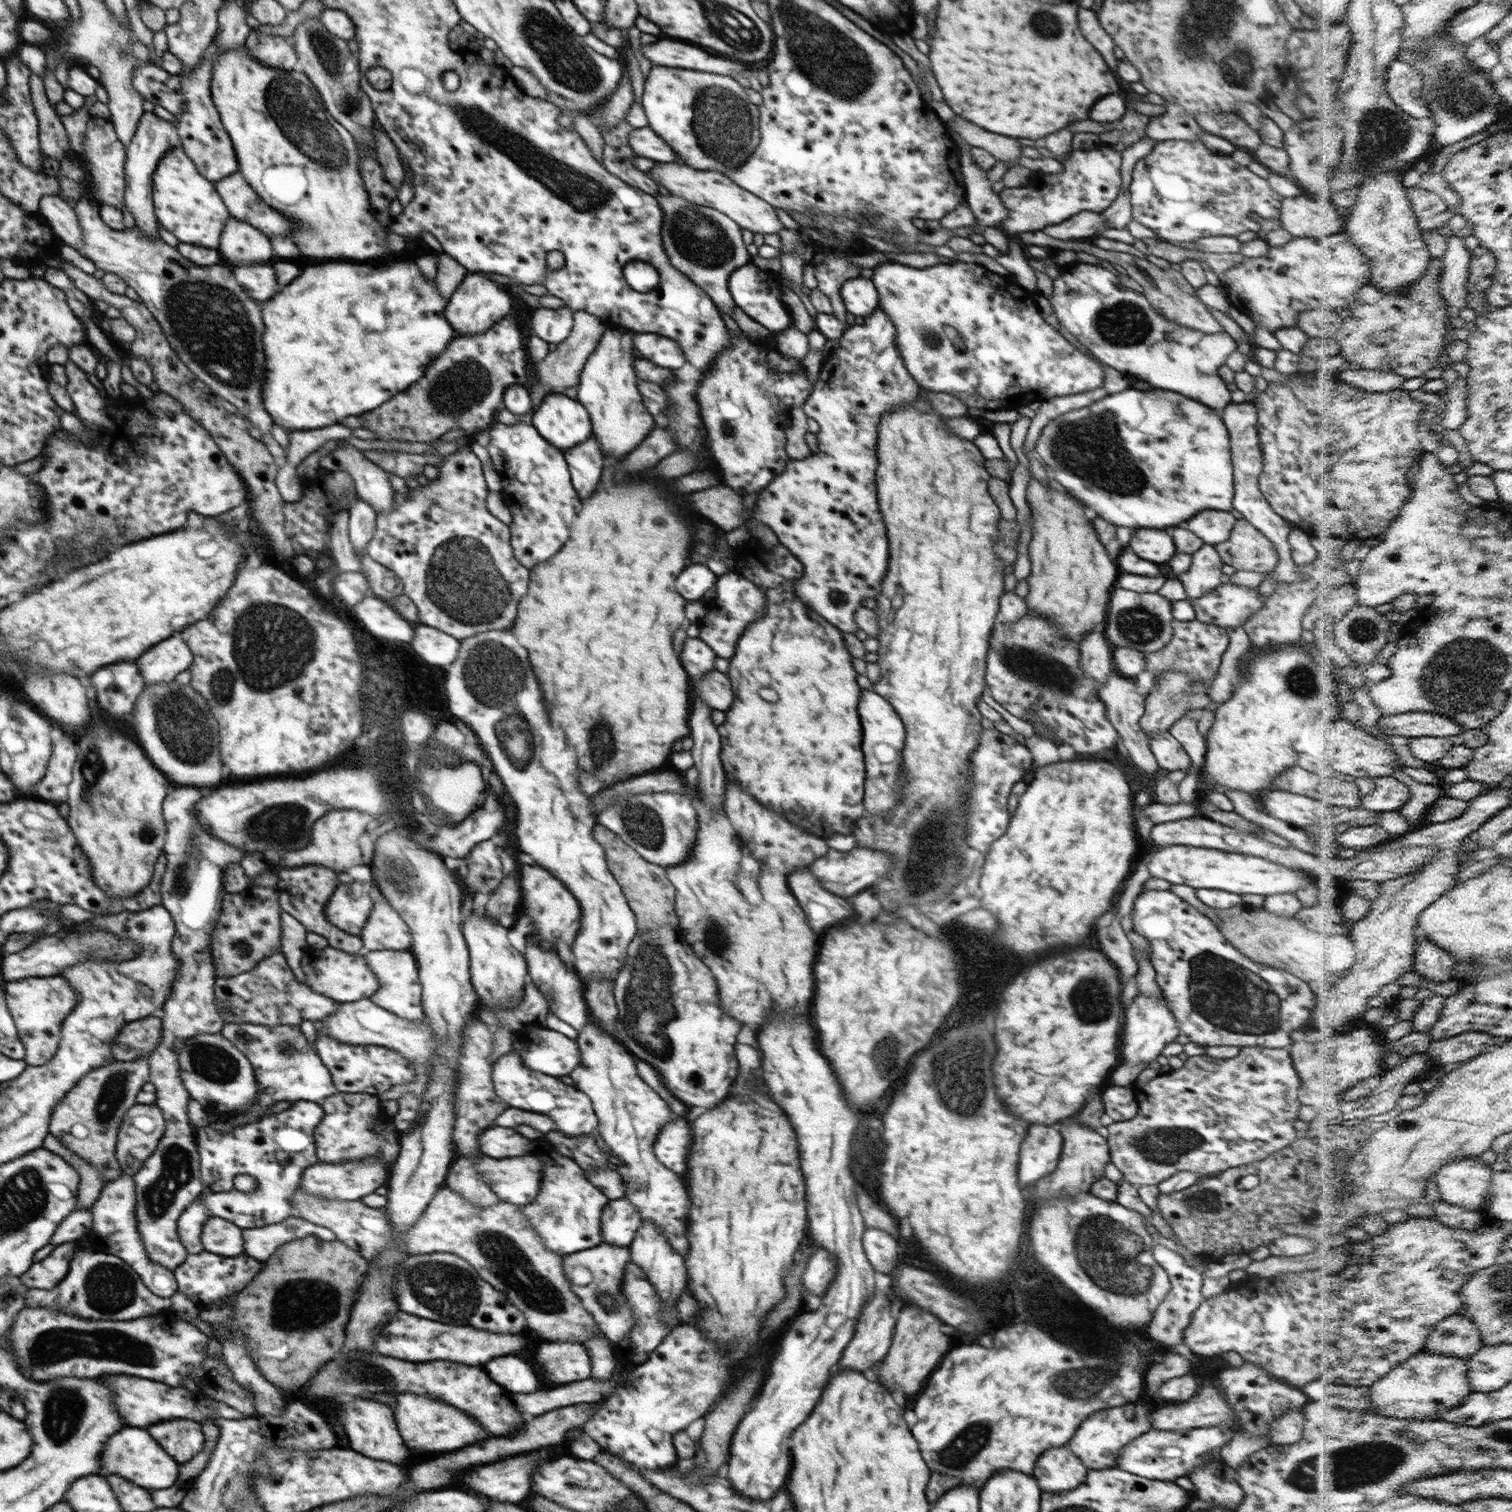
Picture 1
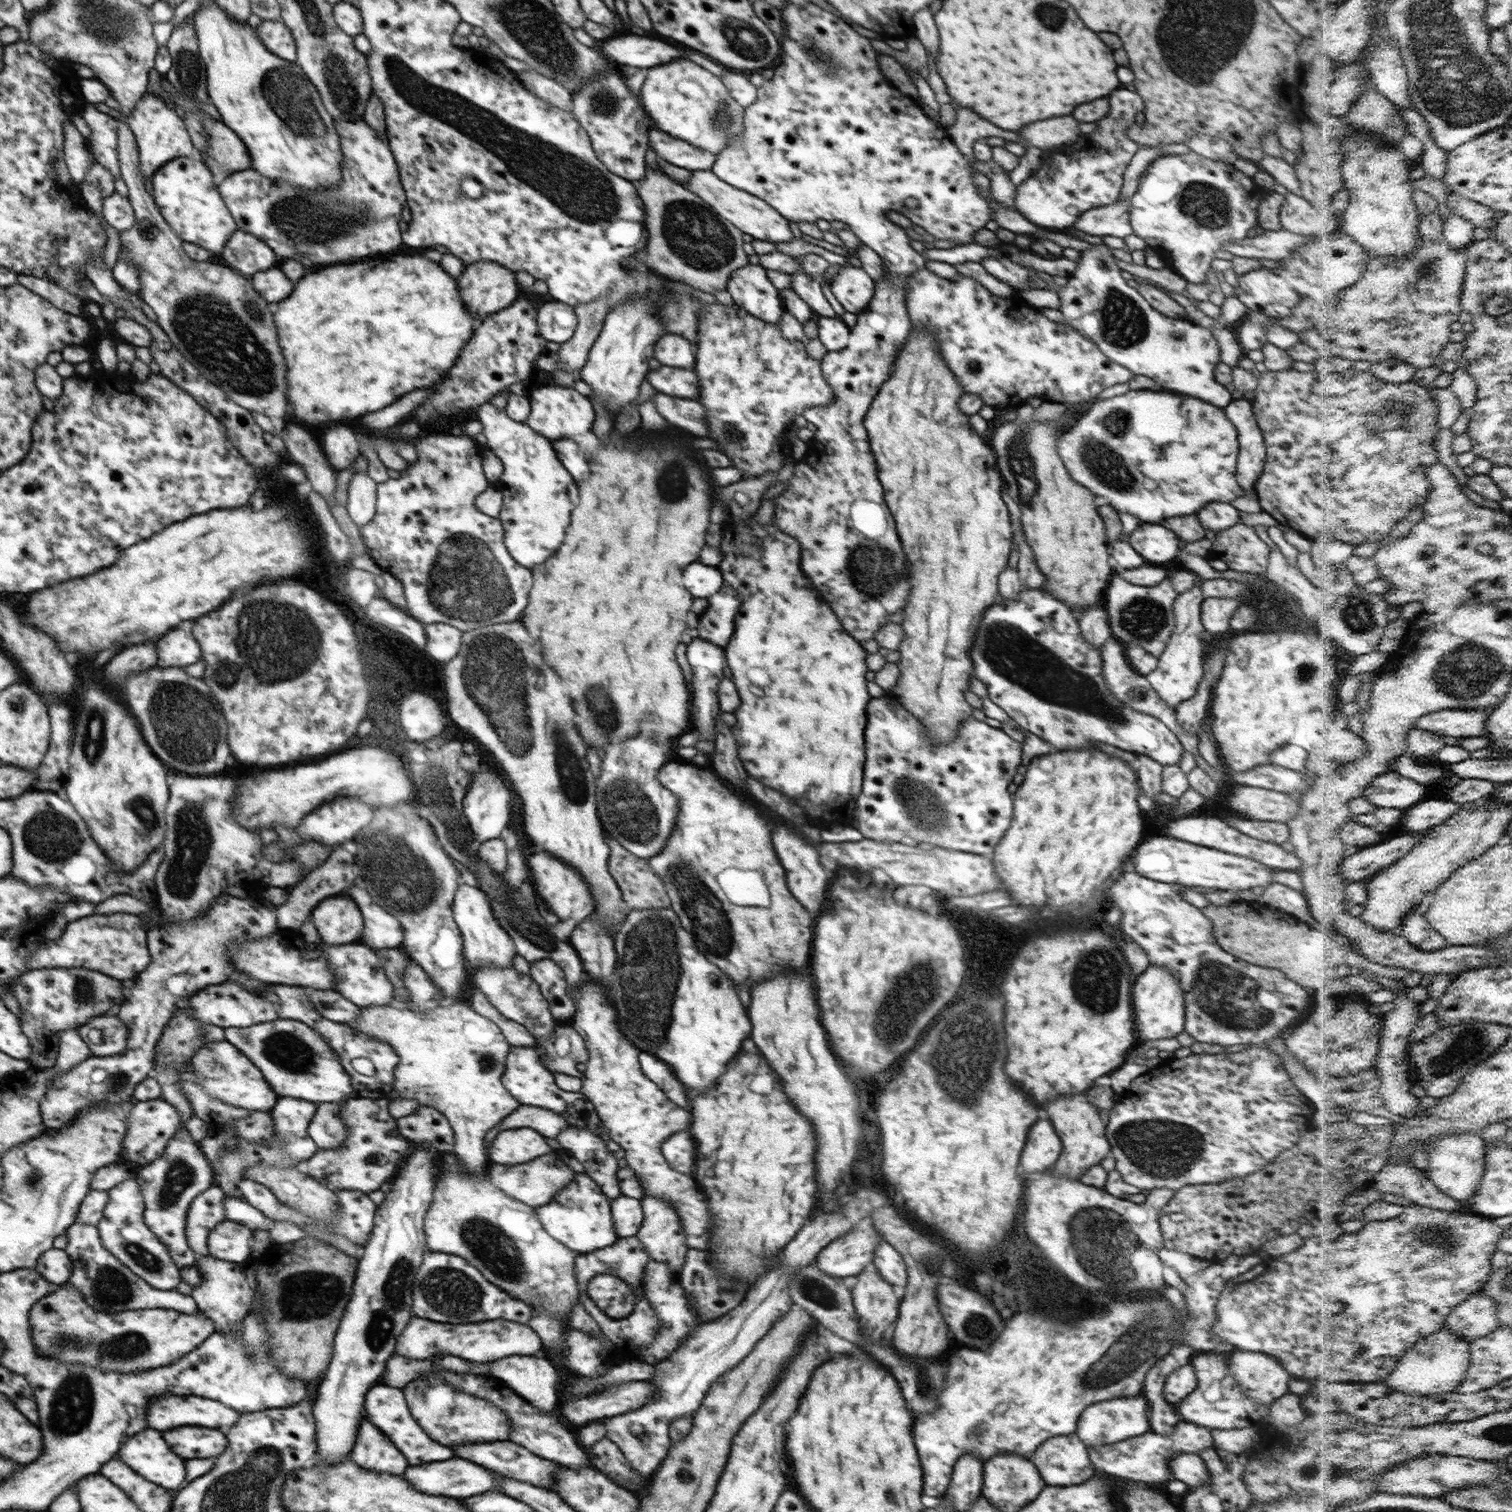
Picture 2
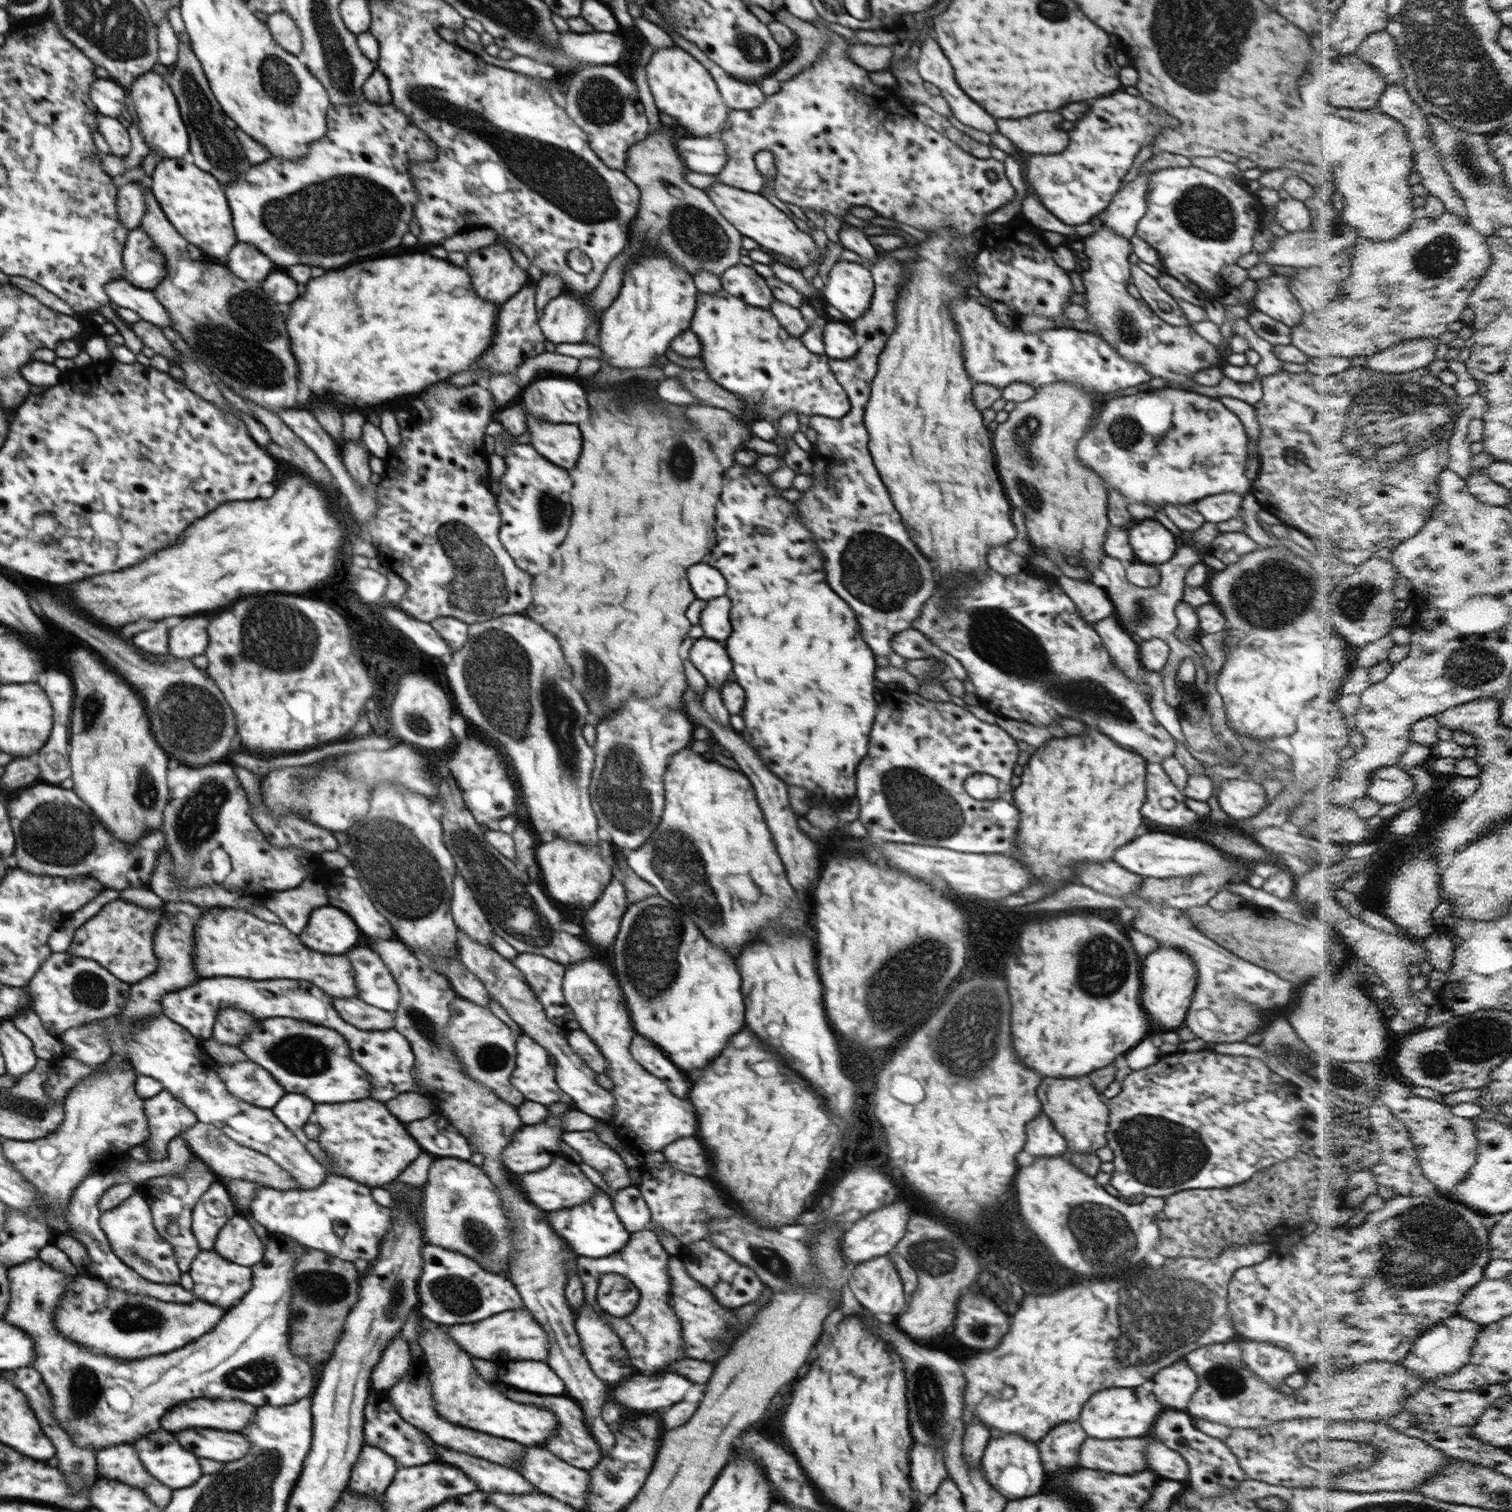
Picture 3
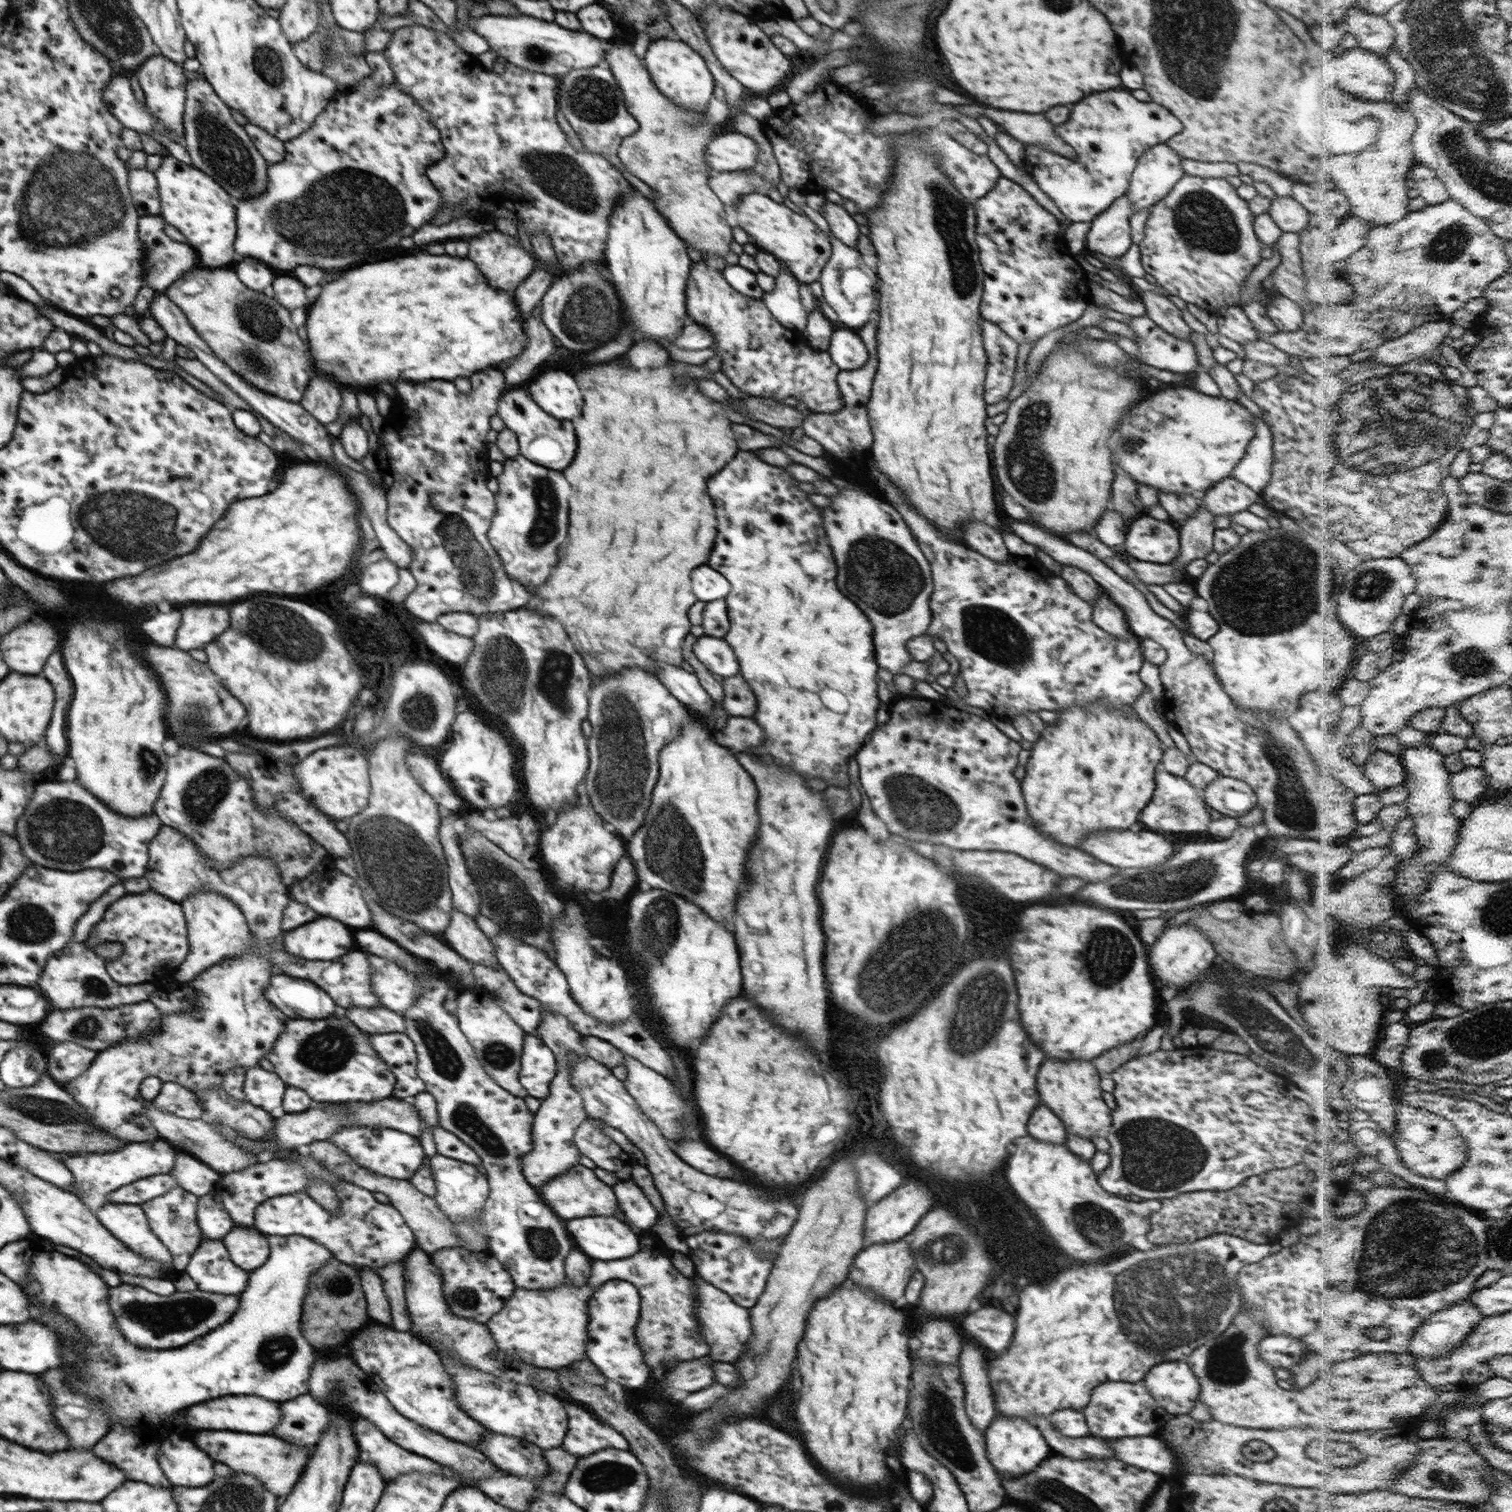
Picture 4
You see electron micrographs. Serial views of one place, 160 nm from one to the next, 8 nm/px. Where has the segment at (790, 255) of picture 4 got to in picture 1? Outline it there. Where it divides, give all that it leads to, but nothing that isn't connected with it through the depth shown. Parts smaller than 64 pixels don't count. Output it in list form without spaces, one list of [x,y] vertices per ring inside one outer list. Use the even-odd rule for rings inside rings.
[[[658,163],[646,172],[660,186],[664,186],[674,196],[679,196],[692,204],[719,210],[730,217],[738,226],[751,230],[754,234],[777,234],[784,226],[771,204],[738,186],[731,178],[716,170],[696,170],[692,166],[678,163]]]

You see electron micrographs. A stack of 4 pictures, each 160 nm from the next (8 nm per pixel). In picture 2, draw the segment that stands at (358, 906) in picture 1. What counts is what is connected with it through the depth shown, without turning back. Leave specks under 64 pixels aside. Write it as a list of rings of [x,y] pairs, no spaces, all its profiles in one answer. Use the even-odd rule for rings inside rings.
[[[344,894],[323,899],[311,912],[310,921],[328,945],[359,942],[365,929],[356,901]]]

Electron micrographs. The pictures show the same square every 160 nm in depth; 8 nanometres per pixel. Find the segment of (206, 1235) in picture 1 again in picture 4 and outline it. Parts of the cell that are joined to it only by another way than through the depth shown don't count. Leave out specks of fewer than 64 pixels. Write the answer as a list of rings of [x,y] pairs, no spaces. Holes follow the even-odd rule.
[[[234,1225],[221,1241],[232,1262],[248,1272],[260,1268],[268,1260],[268,1237],[253,1226]]]

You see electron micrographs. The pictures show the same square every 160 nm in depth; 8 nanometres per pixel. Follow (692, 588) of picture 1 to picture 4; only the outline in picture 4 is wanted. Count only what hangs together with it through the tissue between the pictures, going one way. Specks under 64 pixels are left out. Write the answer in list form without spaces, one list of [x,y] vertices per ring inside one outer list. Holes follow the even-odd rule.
[[[698,566],[692,574],[694,594],[702,602],[725,599],[731,591],[731,584],[717,570],[710,566]]]

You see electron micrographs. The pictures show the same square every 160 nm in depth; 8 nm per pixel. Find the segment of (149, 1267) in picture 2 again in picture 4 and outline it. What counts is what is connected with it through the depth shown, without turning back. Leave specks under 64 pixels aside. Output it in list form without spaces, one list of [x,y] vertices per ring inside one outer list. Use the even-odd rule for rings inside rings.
[[[107,1202],[95,1212],[96,1218],[130,1250],[159,1262],[161,1270],[173,1268],[171,1252],[150,1228],[142,1205]]]

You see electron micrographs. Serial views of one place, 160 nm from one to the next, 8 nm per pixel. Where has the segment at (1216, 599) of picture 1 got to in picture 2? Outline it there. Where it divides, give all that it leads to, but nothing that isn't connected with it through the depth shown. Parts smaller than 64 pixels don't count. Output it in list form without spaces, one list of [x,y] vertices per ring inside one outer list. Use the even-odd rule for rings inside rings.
[[[1234,597],[1205,598],[1201,604],[1201,622],[1205,631],[1230,632],[1230,620],[1241,604],[1242,600]]]

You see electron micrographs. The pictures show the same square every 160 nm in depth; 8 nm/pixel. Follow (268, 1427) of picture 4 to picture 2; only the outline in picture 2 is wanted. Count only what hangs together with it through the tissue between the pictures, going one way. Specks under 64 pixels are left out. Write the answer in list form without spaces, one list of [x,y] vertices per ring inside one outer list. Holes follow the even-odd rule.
[[[166,1394],[148,1404],[146,1424],[154,1430],[178,1426],[208,1426],[226,1430],[240,1418],[237,1410],[208,1398],[182,1398]]]

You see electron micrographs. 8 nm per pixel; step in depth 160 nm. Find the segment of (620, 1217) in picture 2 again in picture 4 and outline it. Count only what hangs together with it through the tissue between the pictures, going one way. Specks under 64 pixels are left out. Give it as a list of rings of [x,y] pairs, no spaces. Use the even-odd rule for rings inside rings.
[[[632,1178],[618,1181],[613,1187],[616,1198],[618,1199],[619,1210],[624,1214],[624,1218],[629,1224],[640,1228],[644,1232],[650,1231],[658,1220],[658,1212],[642,1189],[634,1183]]]

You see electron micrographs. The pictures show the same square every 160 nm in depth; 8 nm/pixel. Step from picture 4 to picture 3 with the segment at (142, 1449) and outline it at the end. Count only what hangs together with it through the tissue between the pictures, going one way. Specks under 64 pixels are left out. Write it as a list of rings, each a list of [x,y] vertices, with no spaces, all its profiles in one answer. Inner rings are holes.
[[[128,1443],[108,1446],[95,1452],[100,1476],[126,1482],[145,1491],[147,1497],[159,1508],[166,1508],[171,1501],[173,1490],[154,1478],[138,1458],[138,1451]]]

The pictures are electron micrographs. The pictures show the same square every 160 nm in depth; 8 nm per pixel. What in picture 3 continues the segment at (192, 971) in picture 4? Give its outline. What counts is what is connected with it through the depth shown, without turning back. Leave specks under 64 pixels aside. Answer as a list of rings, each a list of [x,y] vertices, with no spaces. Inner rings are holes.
[[[206,907],[202,918],[197,920],[193,928],[194,970],[199,978],[234,977],[251,981],[290,979],[308,981],[324,990],[334,998],[357,997],[358,991],[354,978],[354,968],[345,955],[327,955],[310,950],[299,935],[292,934],[284,925],[266,922],[256,918],[252,913],[230,907]]]

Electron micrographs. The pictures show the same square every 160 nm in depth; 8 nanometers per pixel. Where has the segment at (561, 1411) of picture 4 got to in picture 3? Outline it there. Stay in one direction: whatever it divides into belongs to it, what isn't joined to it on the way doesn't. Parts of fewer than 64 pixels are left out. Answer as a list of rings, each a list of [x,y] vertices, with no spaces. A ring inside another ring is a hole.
[[[422,1318],[422,1333],[417,1337],[421,1346],[431,1382],[433,1405],[442,1418],[464,1428],[486,1432],[490,1436],[514,1440],[522,1446],[541,1447],[556,1436],[556,1416],[544,1406],[526,1403],[518,1404],[508,1400],[496,1386],[490,1386],[484,1378],[476,1374],[472,1358],[462,1350],[450,1335],[446,1335],[446,1325],[438,1325]]]

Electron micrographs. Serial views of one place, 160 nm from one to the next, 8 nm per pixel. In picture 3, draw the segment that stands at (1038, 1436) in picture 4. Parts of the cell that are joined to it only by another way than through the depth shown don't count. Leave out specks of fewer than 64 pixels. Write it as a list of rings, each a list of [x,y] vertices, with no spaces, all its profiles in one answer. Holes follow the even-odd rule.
[[[1004,1434],[990,1438],[981,1460],[985,1479],[990,1482],[1006,1500],[1016,1500],[1022,1496],[1032,1496],[1044,1486],[1048,1474],[1045,1472],[1037,1444],[1028,1442],[1021,1434]]]

